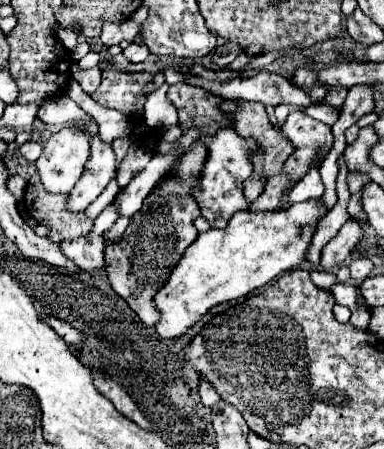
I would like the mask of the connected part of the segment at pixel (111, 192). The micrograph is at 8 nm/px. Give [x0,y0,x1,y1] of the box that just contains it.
[85,177,120,220]

